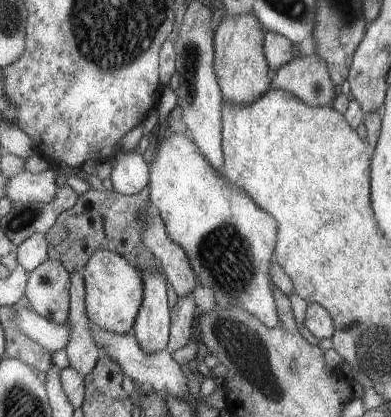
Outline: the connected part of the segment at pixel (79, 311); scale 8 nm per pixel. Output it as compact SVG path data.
M73 272L69 274L69 307L67 321L71 326L69 339L65 348L69 366L75 368L77 373L85 375L93 369L98 358L98 348L91 339L87 327L92 326L83 307L85 291L82 274Z

